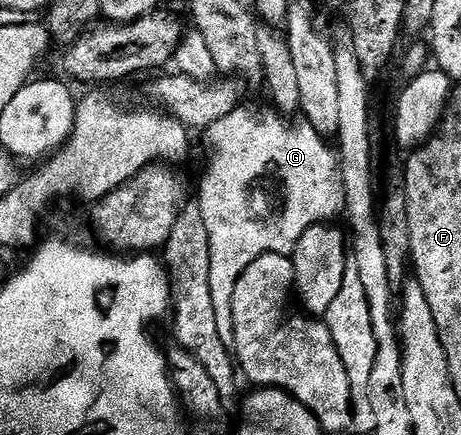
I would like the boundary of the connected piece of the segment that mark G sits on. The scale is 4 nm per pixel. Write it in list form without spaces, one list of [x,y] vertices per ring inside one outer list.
[[[237,109],[234,113],[222,117],[222,121],[214,121],[214,125],[207,127],[208,168],[204,171],[204,180],[200,183],[200,196],[198,196],[198,202],[202,209],[202,221],[206,221],[206,233],[210,233],[210,297],[214,300],[214,313],[218,317],[218,337],[222,337],[222,345],[226,345],[230,349],[234,348],[234,309],[232,306],[234,305],[234,285],[238,285],[238,277],[242,277],[242,273],[246,273],[246,269],[254,261],[258,261],[258,257],[262,257],[266,253],[291,256],[302,233],[306,233],[306,229],[327,224],[329,221],[335,220],[332,218],[339,211],[341,214],[345,210],[340,157],[334,150],[333,144],[332,147],[328,144],[331,142],[325,136],[319,135],[306,121],[292,124],[292,121],[272,109],[267,109],[268,111],[262,112],[261,115],[256,111],[244,110]]]

